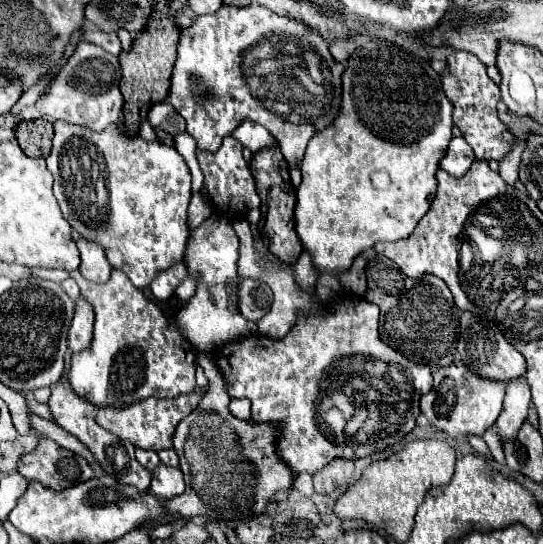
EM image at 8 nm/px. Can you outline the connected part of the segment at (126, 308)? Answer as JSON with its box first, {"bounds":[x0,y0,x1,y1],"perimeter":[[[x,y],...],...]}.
{"bounds":[67,270,195,410],"perimeter":[[[113,270],[103,286],[85,282],[81,272],[71,272],[79,284],[83,300],[93,306],[95,328],[89,352],[71,358],[67,382],[75,394],[89,400],[93,406],[109,406],[121,410],[147,398],[175,398],[189,394],[195,388],[195,354],[193,346],[183,338],[175,322],[169,322],[163,312],[123,276]]]}

